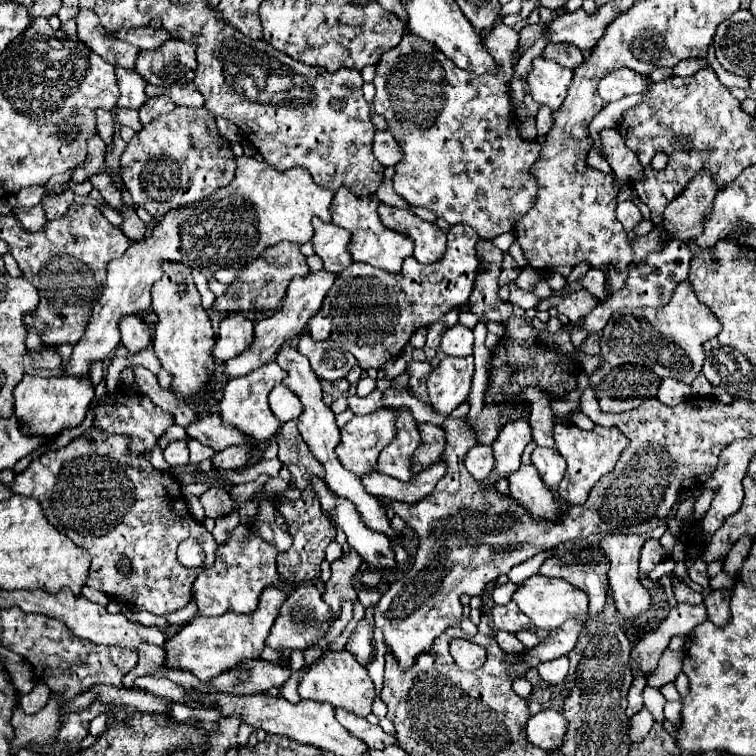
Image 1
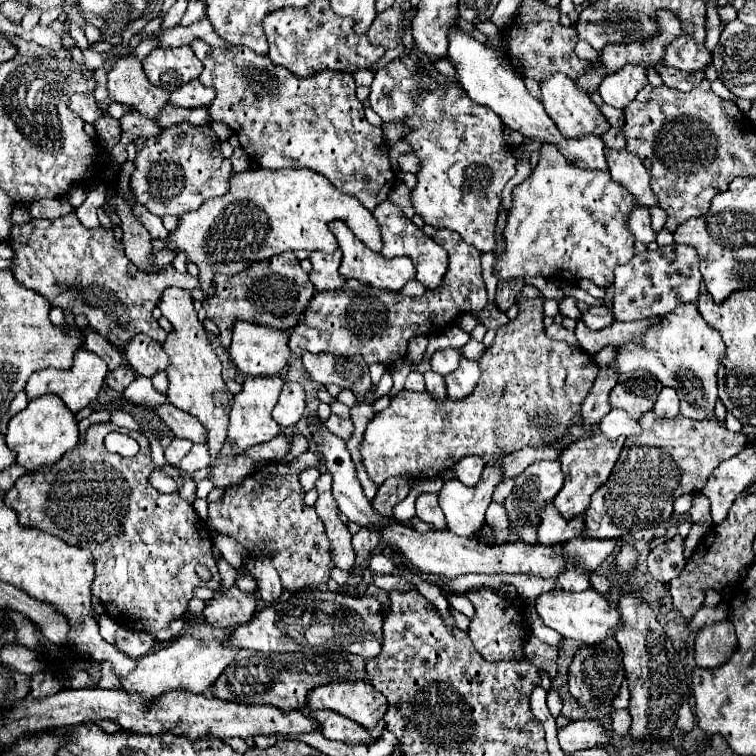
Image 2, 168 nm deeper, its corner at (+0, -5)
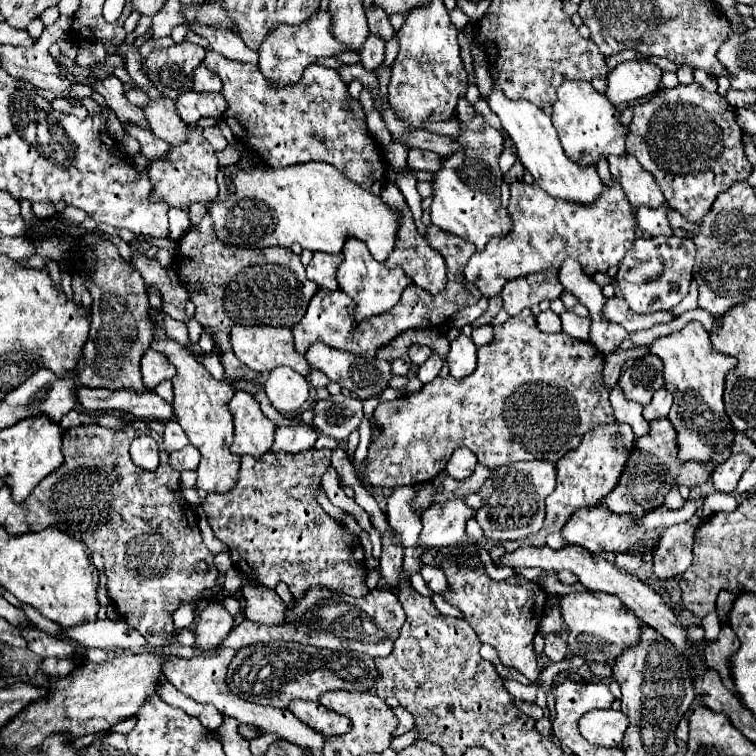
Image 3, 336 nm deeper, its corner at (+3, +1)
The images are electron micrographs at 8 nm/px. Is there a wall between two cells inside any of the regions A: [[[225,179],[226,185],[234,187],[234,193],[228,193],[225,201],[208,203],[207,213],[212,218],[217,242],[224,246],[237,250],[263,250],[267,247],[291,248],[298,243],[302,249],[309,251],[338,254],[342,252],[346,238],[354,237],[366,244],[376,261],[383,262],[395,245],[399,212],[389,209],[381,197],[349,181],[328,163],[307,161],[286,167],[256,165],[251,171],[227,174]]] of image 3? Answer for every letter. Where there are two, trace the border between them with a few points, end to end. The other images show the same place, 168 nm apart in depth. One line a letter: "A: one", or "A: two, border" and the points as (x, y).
A: one

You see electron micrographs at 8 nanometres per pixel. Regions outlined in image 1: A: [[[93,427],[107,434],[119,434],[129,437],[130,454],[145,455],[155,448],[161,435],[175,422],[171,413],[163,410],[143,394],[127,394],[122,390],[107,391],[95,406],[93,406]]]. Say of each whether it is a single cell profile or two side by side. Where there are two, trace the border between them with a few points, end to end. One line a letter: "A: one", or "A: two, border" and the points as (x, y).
A: one

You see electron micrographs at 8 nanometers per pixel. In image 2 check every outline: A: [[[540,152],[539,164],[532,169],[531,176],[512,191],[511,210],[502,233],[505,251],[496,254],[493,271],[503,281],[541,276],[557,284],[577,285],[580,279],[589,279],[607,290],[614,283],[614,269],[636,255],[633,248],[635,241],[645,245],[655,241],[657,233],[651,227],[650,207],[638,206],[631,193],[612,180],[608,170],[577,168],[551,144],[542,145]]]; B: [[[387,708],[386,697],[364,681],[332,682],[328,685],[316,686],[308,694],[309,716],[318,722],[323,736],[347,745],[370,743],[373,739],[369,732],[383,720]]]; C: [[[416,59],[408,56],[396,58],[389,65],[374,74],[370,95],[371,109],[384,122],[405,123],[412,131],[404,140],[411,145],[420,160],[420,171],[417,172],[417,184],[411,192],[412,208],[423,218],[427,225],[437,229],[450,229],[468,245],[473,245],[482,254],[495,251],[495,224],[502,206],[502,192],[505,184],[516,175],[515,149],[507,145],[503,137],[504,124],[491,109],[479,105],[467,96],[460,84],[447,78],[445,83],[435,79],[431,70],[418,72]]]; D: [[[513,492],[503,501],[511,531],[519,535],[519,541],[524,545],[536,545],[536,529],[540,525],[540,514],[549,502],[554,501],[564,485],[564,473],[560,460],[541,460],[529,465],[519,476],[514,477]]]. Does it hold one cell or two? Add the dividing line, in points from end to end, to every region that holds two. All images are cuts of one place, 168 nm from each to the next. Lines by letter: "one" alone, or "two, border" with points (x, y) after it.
A: two, border (637, 205), (627, 216), (626, 221), (628, 231), (636, 240)
B: two, border (308, 711), (310, 709), (322, 708), (335, 710), (356, 721), (369, 731)
C: one
D: one

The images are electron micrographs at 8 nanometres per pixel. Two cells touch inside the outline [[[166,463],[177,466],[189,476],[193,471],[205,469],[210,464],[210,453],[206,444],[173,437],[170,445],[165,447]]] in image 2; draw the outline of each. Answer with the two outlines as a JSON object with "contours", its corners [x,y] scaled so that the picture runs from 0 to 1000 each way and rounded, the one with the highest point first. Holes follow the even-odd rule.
{"contours":[[[[229,578],[225,589],[218,591],[220,612],[230,616],[237,615],[237,610],[241,610],[245,601],[250,599],[255,587],[251,582]]],[[[258,586],[250,595],[250,599],[245,601],[241,610],[237,610],[237,615],[233,615],[237,620],[245,623],[250,630],[255,623],[263,620],[271,620],[278,614],[278,599],[272,587]]]]}

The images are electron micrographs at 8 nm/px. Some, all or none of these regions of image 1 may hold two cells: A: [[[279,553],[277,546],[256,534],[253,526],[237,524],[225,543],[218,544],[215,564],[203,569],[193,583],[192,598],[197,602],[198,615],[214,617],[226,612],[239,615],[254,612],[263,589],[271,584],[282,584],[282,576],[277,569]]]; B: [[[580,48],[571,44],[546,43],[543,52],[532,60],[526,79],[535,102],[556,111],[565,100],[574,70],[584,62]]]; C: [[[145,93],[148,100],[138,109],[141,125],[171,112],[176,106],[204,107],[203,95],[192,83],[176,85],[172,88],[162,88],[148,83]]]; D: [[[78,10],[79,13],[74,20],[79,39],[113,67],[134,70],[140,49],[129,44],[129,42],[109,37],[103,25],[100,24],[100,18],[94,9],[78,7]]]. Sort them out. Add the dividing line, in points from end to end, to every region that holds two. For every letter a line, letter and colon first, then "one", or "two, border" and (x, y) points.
A: one
B: two, border (540, 55), (557, 63), (573, 70)
C: two, border (148, 98), (164, 94), (176, 105)
D: one

